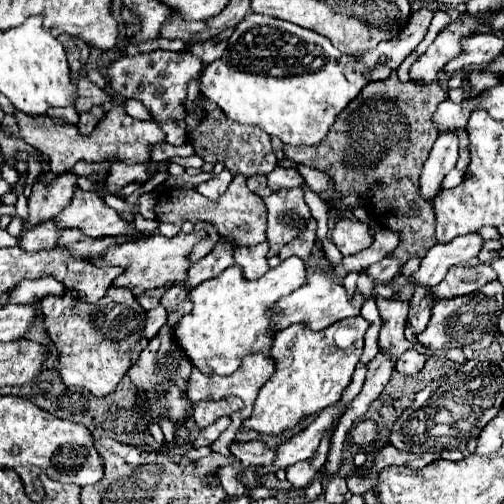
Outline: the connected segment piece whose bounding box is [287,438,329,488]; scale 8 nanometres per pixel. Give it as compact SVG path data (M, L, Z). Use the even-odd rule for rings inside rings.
M323 438L321 446L313 458L289 466L287 480L291 482L291 486L293 488L307 488L313 482L313 478L321 472L325 458L327 458L327 452L329 452L329 438Z

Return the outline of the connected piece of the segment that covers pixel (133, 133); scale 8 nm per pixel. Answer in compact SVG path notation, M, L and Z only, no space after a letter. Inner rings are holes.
M113 106L95 126L95 130L89 136L81 136L77 132L77 126L61 120L61 118L51 118L47 114L43 116L31 116L25 112L15 110L13 112L17 126L19 126L19 136L39 148L45 156L49 156L49 166L51 172L59 174L69 168L73 168L75 162L87 160L87 162L99 162L105 158L115 158L115 160L125 160L125 162L149 162L151 158L151 146L163 144L165 142L165 132L161 126L153 120L135 120L131 118L123 106Z

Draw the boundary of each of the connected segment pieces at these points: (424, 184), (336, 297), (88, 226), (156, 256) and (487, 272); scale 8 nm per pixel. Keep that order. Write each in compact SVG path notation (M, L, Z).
M449 128L437 136L437 142L423 166L421 174L421 196L423 198L433 198L445 174L455 168L457 164L457 146L459 146L459 136L457 128Z
M311 272L307 278L307 284L297 288L295 292L291 292L289 296L281 298L277 302L277 306L273 306L273 310L279 312L279 316L273 318L273 326L275 330L283 330L295 322L305 322L309 328L313 330L323 330L325 326L341 320L341 318L349 318L349 316L357 316L361 306L365 302L365 296L361 292L355 292L355 296L349 300L345 286L341 286L333 274L325 274L325 272Z
M77 190L77 192L73 194L71 204L57 216L57 222L61 222L61 226L65 226L65 228L79 228L79 230L83 230L87 236L91 236L91 238L99 238L99 236L117 236L117 234L131 236L131 234L137 232L133 222L123 220L113 208L107 206L105 198L99 196L99 194L93 192L93 190Z
M193 230L189 234L179 232L173 238L167 238L163 234L153 234L135 242L127 242L125 246L115 246L113 250L109 250L109 254L103 254L103 258L91 258L91 262L95 264L107 264L107 266L123 266L125 272L121 276L115 278L115 286L125 286L129 288L135 296L143 294L145 290L151 288L159 288L159 286L167 286L167 284L183 284L191 266L189 254L193 250L193 246L207 238L209 234L205 230Z
M471 258L449 268L447 276L437 286L431 288L433 300L477 292L483 284L491 282L493 278L497 278L497 274L489 264L481 262L479 258Z

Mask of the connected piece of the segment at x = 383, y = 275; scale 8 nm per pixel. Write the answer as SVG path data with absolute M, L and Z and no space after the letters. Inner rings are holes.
M389 256L389 258L383 258L381 262L369 266L367 270L375 282L387 282L401 270L401 260L395 256Z

